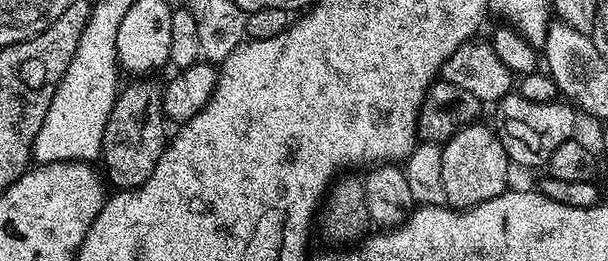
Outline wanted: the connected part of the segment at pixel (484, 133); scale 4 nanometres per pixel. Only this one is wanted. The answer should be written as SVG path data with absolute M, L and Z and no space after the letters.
M470 123L456 128L443 145L441 155L441 176L445 183L447 205L458 211L470 209L494 197L504 196L508 192L507 165L509 158L505 147L499 142L498 132L494 128L486 129L480 123Z

